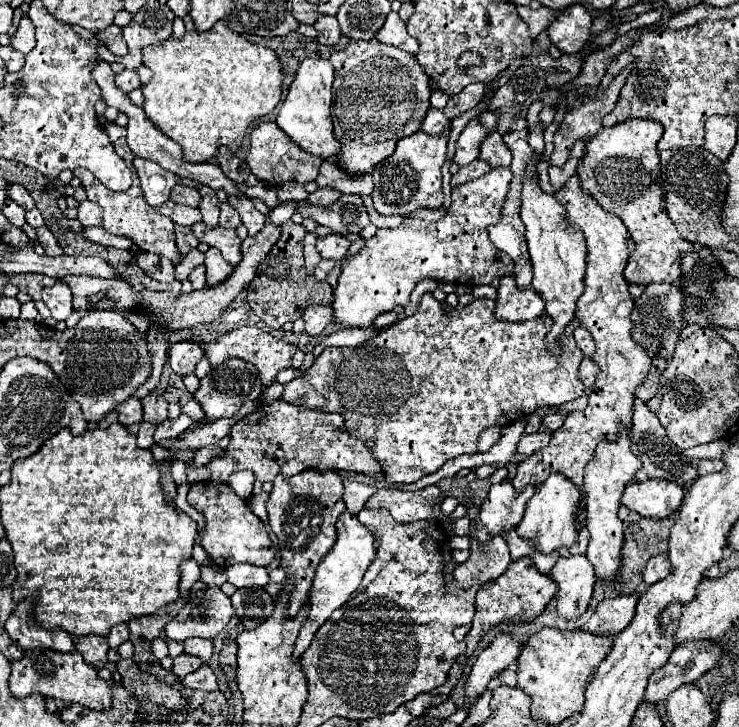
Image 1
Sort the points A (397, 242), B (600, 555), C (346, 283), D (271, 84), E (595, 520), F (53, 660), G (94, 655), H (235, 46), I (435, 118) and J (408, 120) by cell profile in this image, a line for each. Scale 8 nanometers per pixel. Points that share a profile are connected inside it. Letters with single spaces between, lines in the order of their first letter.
A C
B E
D H
F
G
I
J

